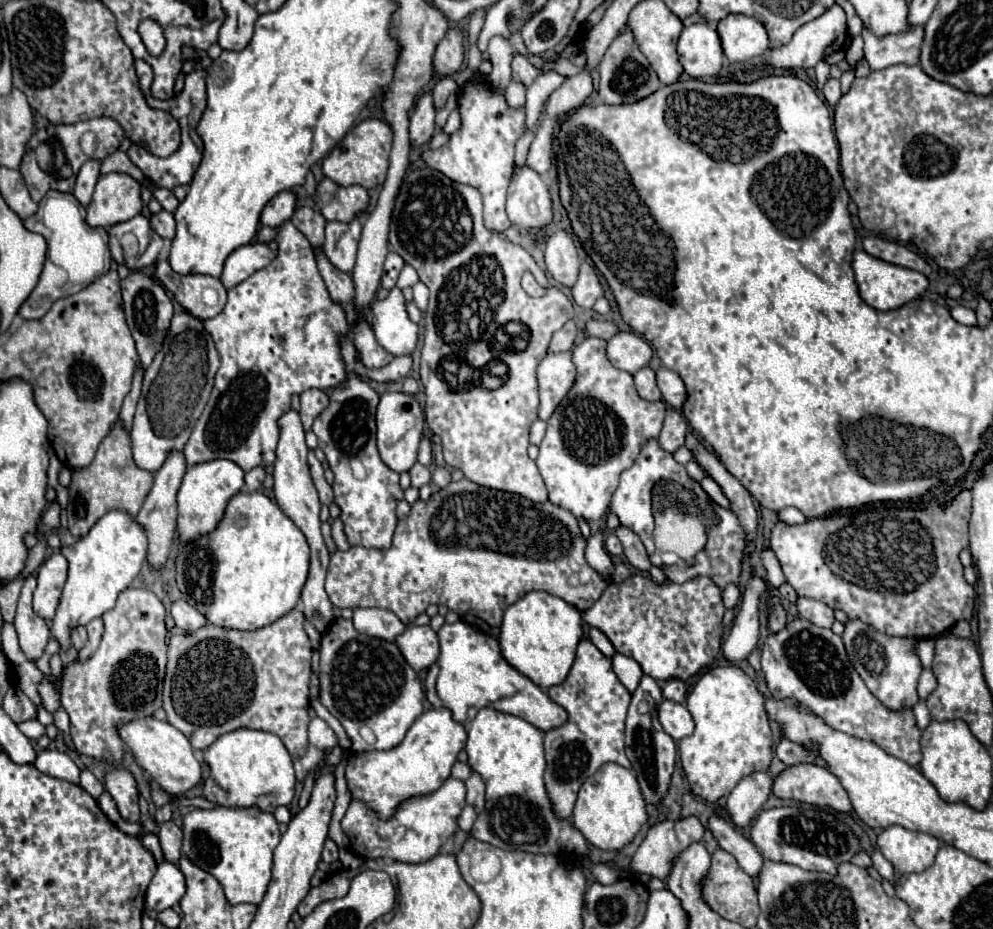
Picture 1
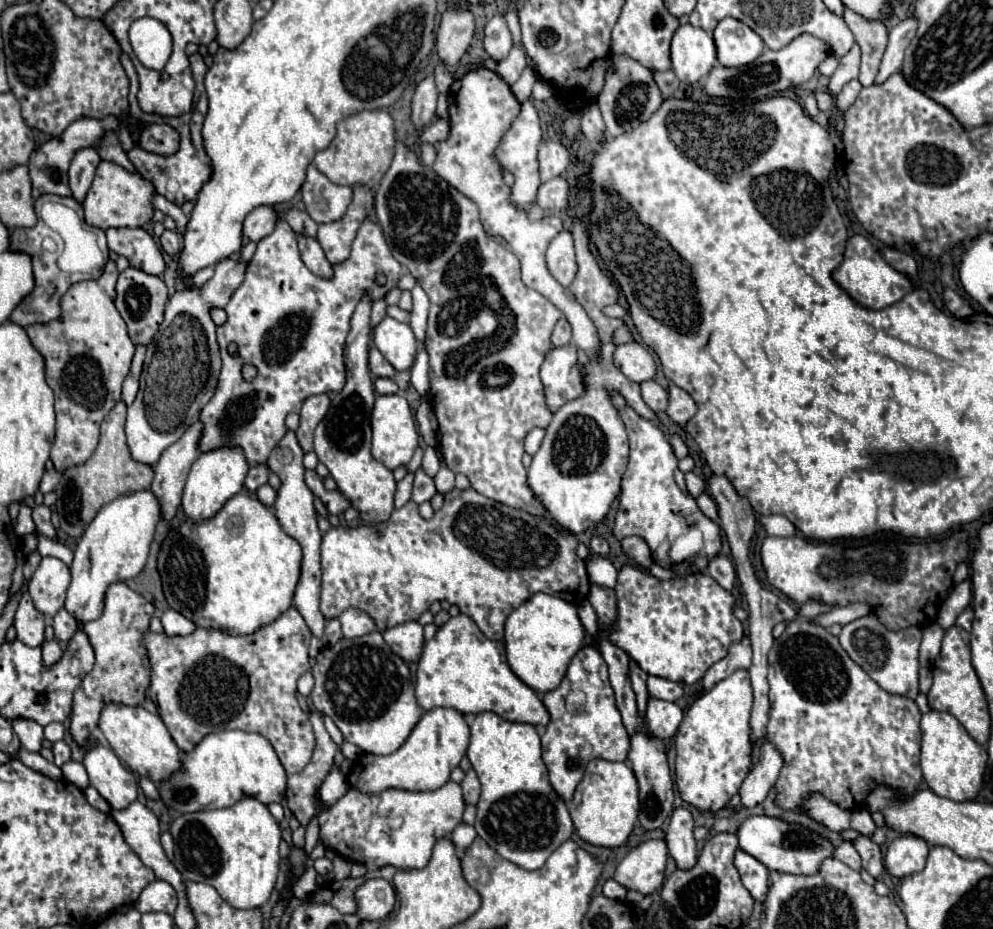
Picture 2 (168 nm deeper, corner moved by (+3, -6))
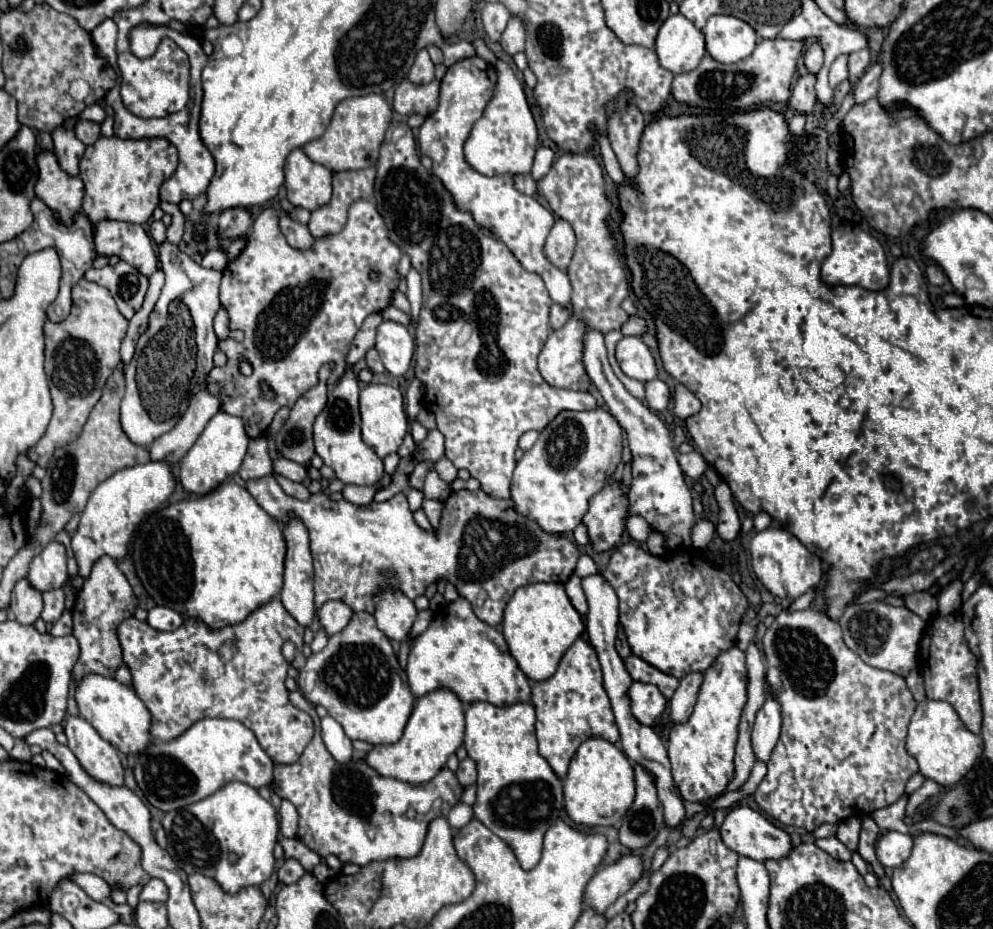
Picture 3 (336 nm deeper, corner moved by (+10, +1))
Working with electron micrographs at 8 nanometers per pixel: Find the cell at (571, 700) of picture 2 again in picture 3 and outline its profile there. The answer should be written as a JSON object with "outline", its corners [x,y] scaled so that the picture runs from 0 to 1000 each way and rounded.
{"outline":[[[581,688],[571,699],[557,729],[537,737],[535,755],[541,765],[539,785],[541,785],[541,798],[543,798],[543,813],[551,817],[551,821],[555,823],[555,828],[563,839],[571,834],[573,819],[589,795],[603,793],[613,800],[623,798],[623,785],[619,780],[613,750],[607,742],[601,703],[587,688]]]}

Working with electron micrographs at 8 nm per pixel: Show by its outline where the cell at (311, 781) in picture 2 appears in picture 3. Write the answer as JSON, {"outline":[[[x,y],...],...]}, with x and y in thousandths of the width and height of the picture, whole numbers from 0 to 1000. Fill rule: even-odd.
{"outline":[[[303,744],[291,746],[291,752],[297,761],[313,770],[317,791],[299,821],[277,823],[273,849],[299,869],[301,905],[323,922],[339,920],[343,929],[370,931],[376,927],[418,922],[426,912],[432,886],[438,879],[448,879],[464,860],[466,847],[460,843],[458,832],[446,826],[434,841],[414,845],[396,836],[384,836],[366,817],[341,823],[323,795],[317,759]],[[372,886],[380,888],[378,903],[368,899]]]}

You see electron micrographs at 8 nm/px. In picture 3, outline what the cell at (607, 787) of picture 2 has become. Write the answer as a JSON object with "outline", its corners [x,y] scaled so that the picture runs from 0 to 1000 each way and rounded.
{"outline":[[[591,795],[585,800],[585,804],[581,806],[579,815],[575,817],[573,823],[573,832],[567,840],[568,871],[575,884],[579,884],[581,888],[589,888],[589,890],[613,890],[621,884],[625,884],[625,879],[631,875],[631,871],[637,864],[639,858],[639,834],[637,834],[637,823],[631,817],[631,813],[627,808],[623,808],[617,800],[609,798],[609,795]]]}

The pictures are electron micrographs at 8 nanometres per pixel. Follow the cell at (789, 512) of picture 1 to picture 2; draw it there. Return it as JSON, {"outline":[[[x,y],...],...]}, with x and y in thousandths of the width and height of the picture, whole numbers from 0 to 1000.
{"outline":[[[767,555],[765,562],[773,577],[798,577],[802,573],[800,564],[790,555]]]}

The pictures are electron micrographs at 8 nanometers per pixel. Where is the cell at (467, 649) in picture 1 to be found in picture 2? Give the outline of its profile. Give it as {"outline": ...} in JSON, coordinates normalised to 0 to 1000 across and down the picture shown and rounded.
{"outline":[[[461,661],[461,663],[453,665],[447,674],[443,674],[439,685],[433,691],[429,691],[429,695],[423,704],[423,710],[421,710],[417,743],[419,743],[419,753],[427,764],[433,764],[439,760],[449,760],[449,762],[459,762],[465,769],[497,766],[514,777],[530,777],[530,779],[538,779],[538,781],[552,779],[552,766],[550,766],[546,753],[540,749],[540,745],[534,738],[530,738],[514,721],[514,717],[510,713],[508,693],[489,687],[483,680],[483,676],[477,670],[473,670],[473,663],[469,663],[469,661]]]}

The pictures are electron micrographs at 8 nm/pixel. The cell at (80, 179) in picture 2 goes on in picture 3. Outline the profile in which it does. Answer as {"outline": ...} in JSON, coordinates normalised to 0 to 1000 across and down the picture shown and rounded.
{"outline":[[[57,137],[57,141],[53,141],[53,156],[55,156],[55,167],[61,182],[67,188],[78,191],[80,173],[82,173],[82,167],[86,165],[86,156],[76,147],[72,139],[65,139],[65,137]]]}

